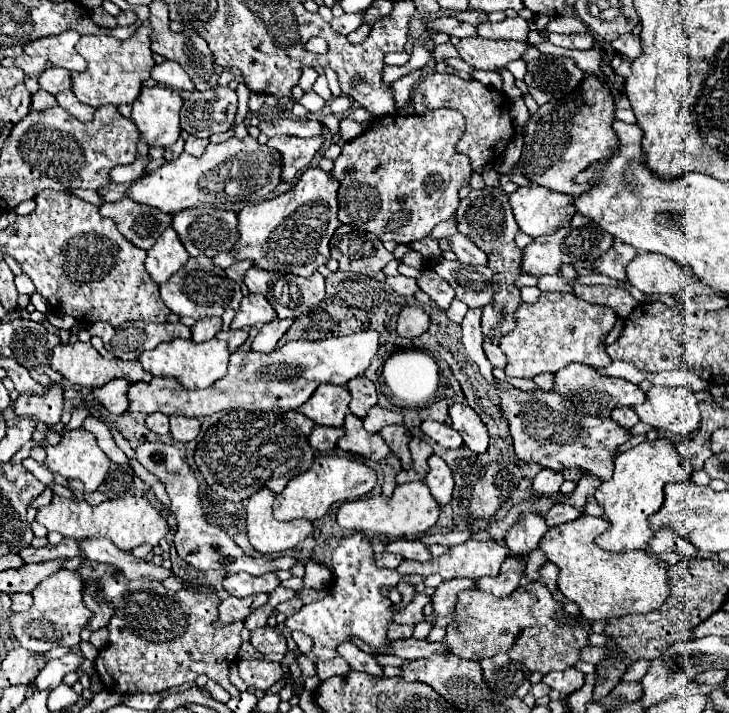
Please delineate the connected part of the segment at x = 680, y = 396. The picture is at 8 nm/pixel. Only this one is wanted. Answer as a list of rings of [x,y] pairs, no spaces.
[[[653,386],[643,404],[635,408],[641,422],[657,430],[691,436],[699,428],[701,412],[691,388],[663,388]]]

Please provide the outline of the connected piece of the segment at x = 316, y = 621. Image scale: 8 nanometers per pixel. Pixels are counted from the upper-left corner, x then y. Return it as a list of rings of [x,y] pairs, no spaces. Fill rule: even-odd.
[[[361,532],[339,542],[337,550],[333,552],[333,572],[333,586],[329,586],[329,594],[319,602],[305,604],[297,614],[285,620],[285,626],[309,634],[315,642],[313,654],[319,660],[335,658],[337,644],[351,640],[351,636],[359,636],[375,648],[387,644],[389,638],[385,630],[391,624],[393,610],[391,600],[387,596],[381,596],[381,588],[385,586],[387,590],[391,590],[393,586],[397,586],[401,574],[397,574],[397,570],[377,568],[373,564],[371,542]]]

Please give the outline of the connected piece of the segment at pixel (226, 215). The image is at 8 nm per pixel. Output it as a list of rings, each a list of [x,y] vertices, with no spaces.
[[[191,208],[179,214],[173,214],[171,228],[179,234],[179,240],[189,250],[189,256],[215,256],[217,252],[231,252],[237,242],[237,214],[217,208]]]

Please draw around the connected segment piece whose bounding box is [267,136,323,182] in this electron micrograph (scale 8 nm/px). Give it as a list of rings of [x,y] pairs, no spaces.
[[[275,136],[267,140],[267,146],[273,150],[279,150],[283,158],[283,182],[293,182],[295,176],[309,166],[311,158],[321,150],[323,138],[297,138],[297,136]]]

